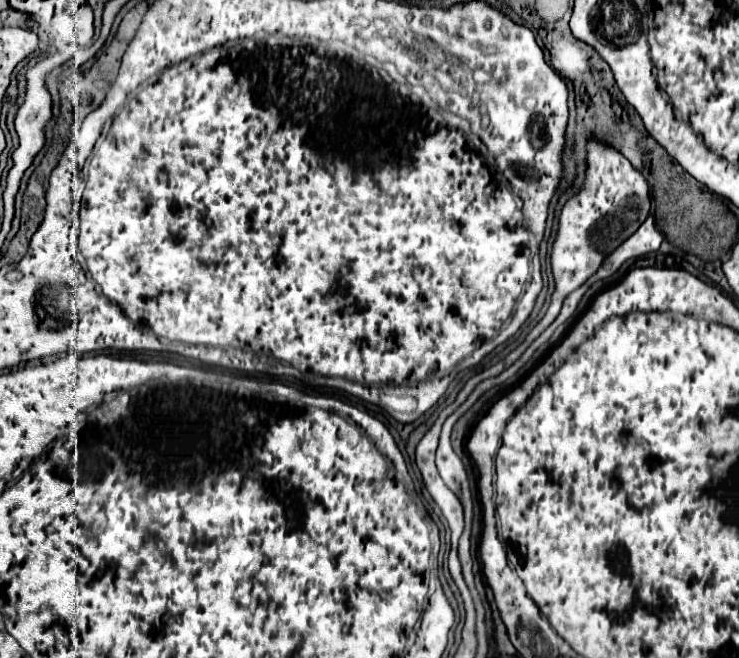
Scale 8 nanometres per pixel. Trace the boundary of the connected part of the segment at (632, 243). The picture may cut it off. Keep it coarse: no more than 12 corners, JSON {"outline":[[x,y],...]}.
{"outline":[[654,218],[614,254],[604,258],[590,280],[612,276],[628,258],[656,252],[664,236]]}

